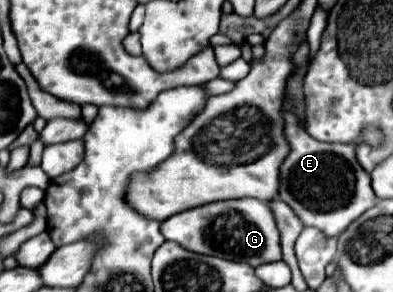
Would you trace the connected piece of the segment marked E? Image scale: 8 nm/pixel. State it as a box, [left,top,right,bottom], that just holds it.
[279,106,377,236]

